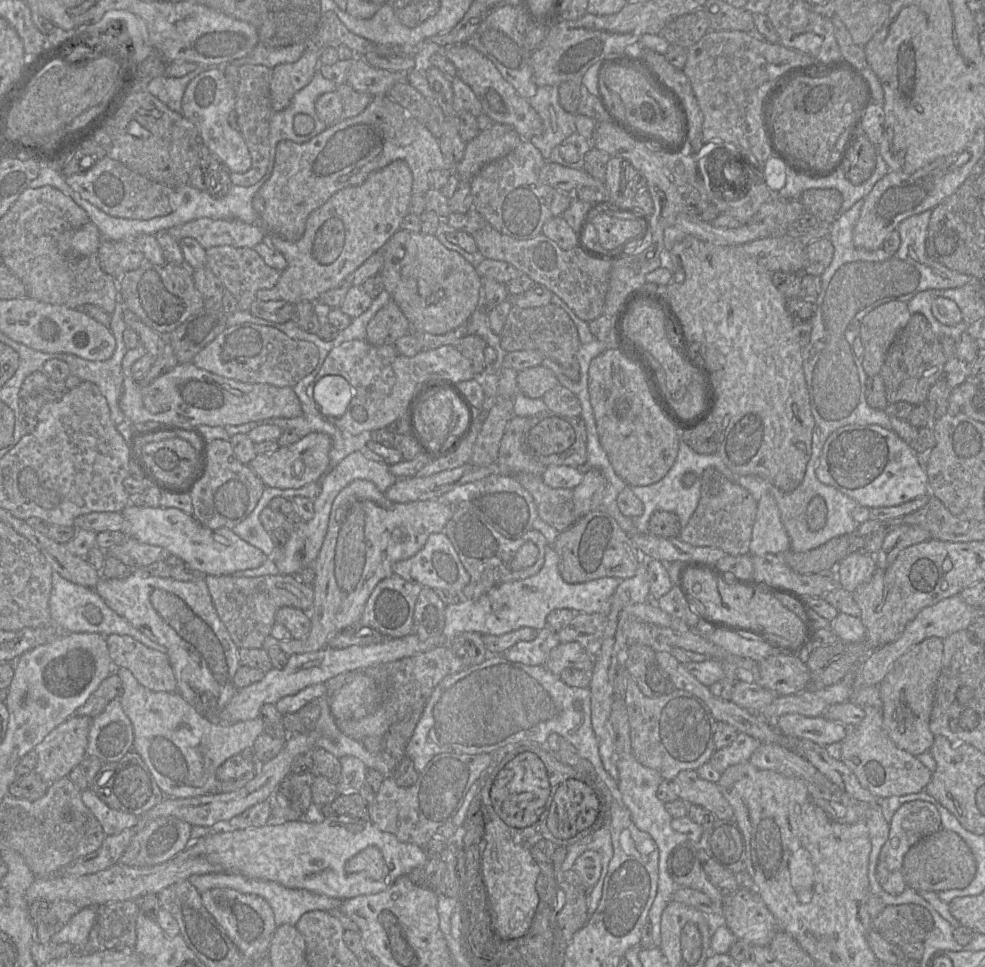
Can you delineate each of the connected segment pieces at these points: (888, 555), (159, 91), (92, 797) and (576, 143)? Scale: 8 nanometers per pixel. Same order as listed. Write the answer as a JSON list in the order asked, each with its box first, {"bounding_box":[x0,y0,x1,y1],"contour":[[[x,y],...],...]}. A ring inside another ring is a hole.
[{"bounding_box":[875,524,931,568],"contour":[[[904,524],[889,532],[882,548],[875,555],[877,568],[888,568],[905,548],[931,539],[929,531],[915,525]]]},{"bounding_box":[143,65,217,113],"contour":[[[198,65],[193,71],[179,78],[160,75],[153,78],[143,91],[158,98],[172,111],[181,113],[182,96],[188,83],[201,72],[217,67]]]},{"bounding_box":[81,789,138,835],"contour":[[[90,789],[81,791],[81,797],[86,807],[101,824],[106,835],[119,834],[125,829],[134,827],[138,822],[138,816],[111,809]]]},{"bounding_box":[549,131,591,169],"contour":[[[577,131],[553,148],[549,160],[572,169],[584,168],[584,156],[591,149],[591,141]]]}]

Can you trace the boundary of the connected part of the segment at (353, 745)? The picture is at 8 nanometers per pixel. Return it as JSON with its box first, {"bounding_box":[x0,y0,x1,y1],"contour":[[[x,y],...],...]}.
{"bounding_box":[315,693,375,768],"contour":[[[327,693],[317,701],[321,713],[315,727],[315,730],[319,732],[316,747],[323,748],[338,759],[344,756],[354,756],[360,759],[367,768],[374,768],[375,754],[369,752],[360,741],[344,735],[337,727],[335,718],[331,714]]]}

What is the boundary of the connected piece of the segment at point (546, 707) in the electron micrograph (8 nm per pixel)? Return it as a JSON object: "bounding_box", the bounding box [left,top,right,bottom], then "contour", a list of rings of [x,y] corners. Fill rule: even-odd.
{"bounding_box":[405,654,617,919],"contour":[[[503,654],[492,655],[494,656],[480,664],[469,666],[440,681],[424,707],[407,744],[405,756],[411,759],[415,770],[420,773],[433,757],[441,753],[493,753],[508,744],[536,744],[546,747],[551,733],[557,733],[572,743],[580,757],[593,764],[596,771],[594,784],[603,794],[609,808],[609,819],[600,829],[569,846],[561,866],[561,871],[572,869],[575,860],[588,850],[601,855],[601,873],[588,895],[589,919],[598,907],[604,879],[613,856],[610,807],[614,786],[617,786],[617,781],[604,773],[598,743],[595,745],[592,721],[590,728],[591,691],[589,688],[567,685],[560,676],[551,673],[544,665],[527,666],[512,662]],[[579,704],[588,705],[588,724],[580,723]]]}

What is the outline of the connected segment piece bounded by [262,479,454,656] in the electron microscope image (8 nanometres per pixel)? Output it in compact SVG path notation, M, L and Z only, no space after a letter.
M362 479L352 481L333 501L327 533L315 561L314 602L310 611L310 632L302 639L289 641L278 640L269 635L264 640L262 649L267 651L272 647L277 647L290 656L315 652L327 647L328 641L335 634L359 622L372 591L380 581L394 573L394 564L418 553L431 534L443 532L453 513L454 506L441 499L407 503L392 502L372 482Z

